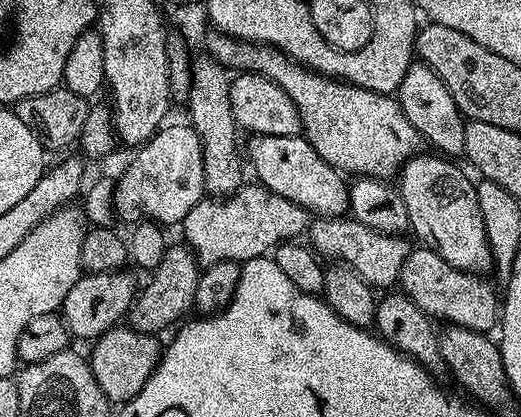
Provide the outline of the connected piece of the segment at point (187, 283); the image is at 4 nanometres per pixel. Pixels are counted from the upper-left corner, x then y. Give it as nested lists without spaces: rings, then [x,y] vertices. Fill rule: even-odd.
[[[186,244],[179,246],[168,245],[161,256],[161,260],[150,271],[151,283],[138,291],[137,297],[129,311],[129,322],[134,329],[145,334],[154,335],[155,330],[163,330],[166,326],[174,327],[180,321],[179,317],[188,309],[194,307],[194,296],[197,291],[197,282],[200,276],[201,263],[196,258],[191,247]]]

